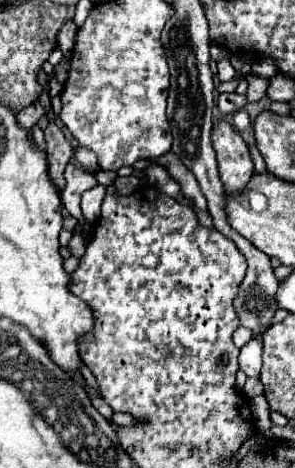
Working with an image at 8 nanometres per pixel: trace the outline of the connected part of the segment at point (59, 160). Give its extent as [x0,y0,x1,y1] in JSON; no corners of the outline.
[46,123,72,189]

